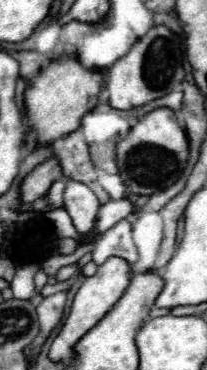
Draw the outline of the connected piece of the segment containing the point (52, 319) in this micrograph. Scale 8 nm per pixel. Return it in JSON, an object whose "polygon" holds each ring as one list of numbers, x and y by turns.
{"polygon":[[61,290,53,296,47,296,41,300,41,304,37,306,37,316,39,316,39,324,41,324,41,334,35,338,35,342,27,348,27,354,31,352,39,352,41,344,47,340,49,332,61,322,63,318,63,308,65,308,65,300,67,300,67,290]]}

